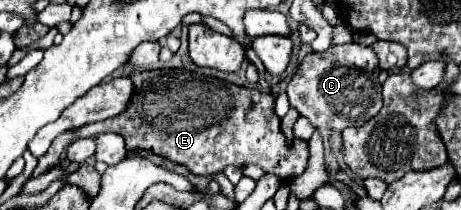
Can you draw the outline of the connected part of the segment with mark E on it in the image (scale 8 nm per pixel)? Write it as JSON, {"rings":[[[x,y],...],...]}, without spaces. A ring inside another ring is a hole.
{"rings":[[[185,68],[135,70],[129,78],[133,82],[129,106],[109,120],[87,124],[57,136],[51,148],[39,158],[33,178],[59,166],[61,154],[73,140],[103,132],[121,134],[127,150],[131,152],[145,150],[157,154],[185,166],[197,176],[209,176],[229,164],[239,168],[257,164],[285,184],[289,178],[305,172],[309,162],[309,146],[301,138],[293,138],[291,144],[287,142],[281,130],[281,118],[273,110],[273,94],[263,94],[255,86],[237,86]]]}

